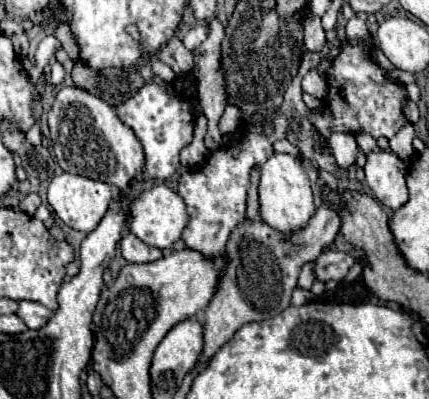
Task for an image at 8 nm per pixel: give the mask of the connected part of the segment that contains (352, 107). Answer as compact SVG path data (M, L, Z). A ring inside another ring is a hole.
M344 44L342 52L334 58L332 70L328 72L328 96L324 100L324 112L312 112L310 110L310 122L316 126L316 130L322 134L324 142L328 138L328 132L332 132L332 128L348 128L348 132L368 132L374 138L386 136L392 138L408 120L402 114L402 106L404 106L404 90L400 84L396 84L376 62L370 60L370 50L362 48L362 46L352 46L352 44Z

